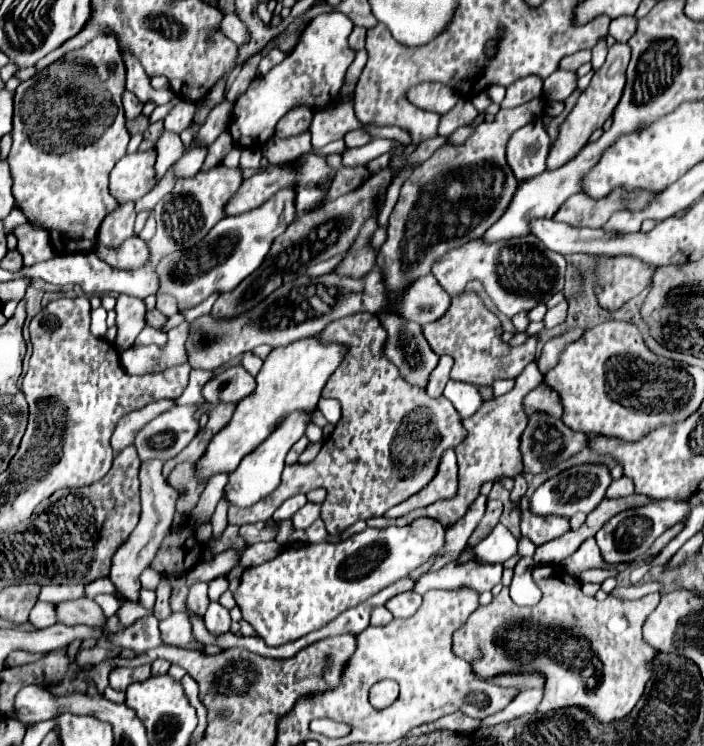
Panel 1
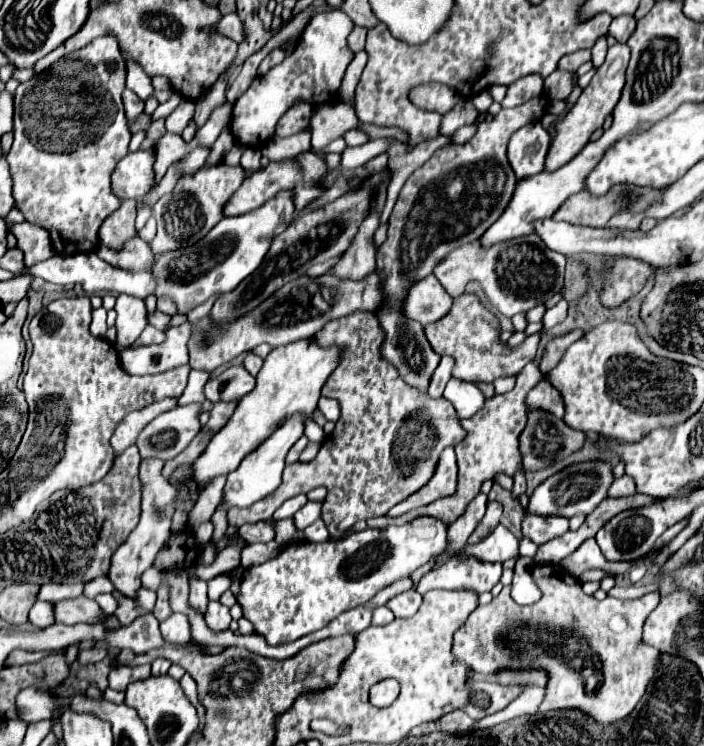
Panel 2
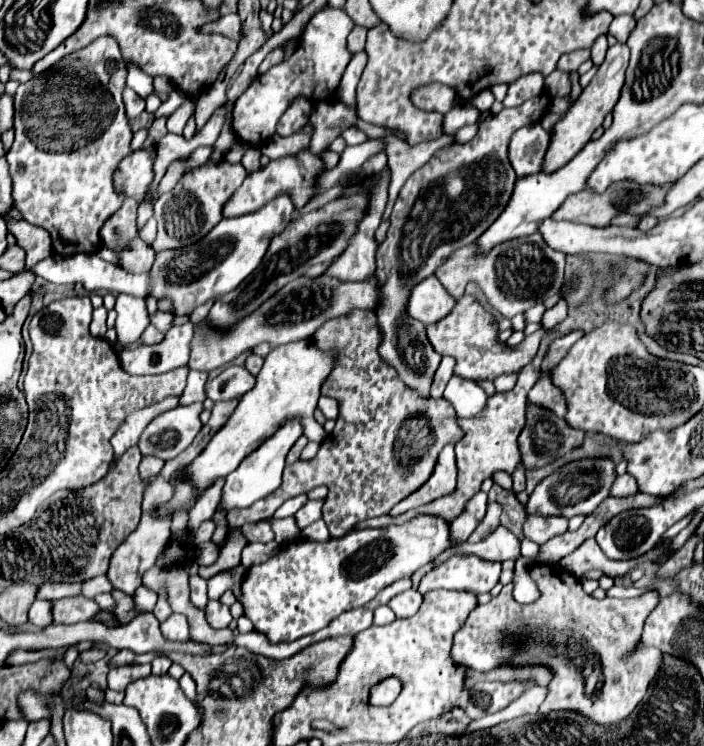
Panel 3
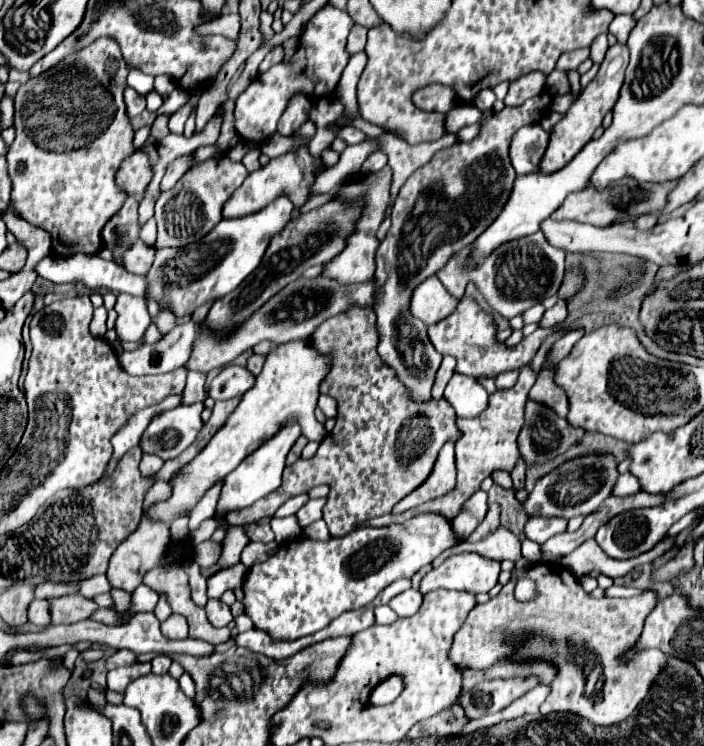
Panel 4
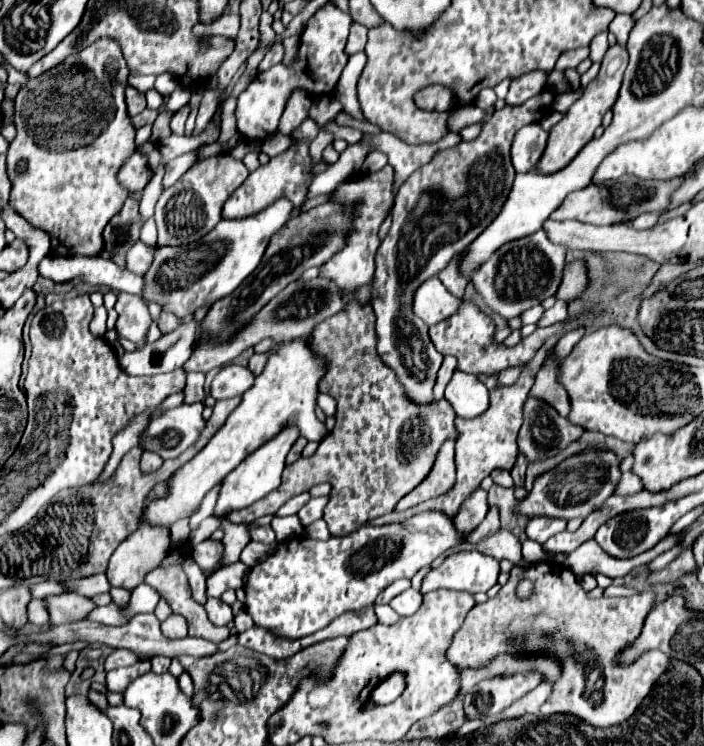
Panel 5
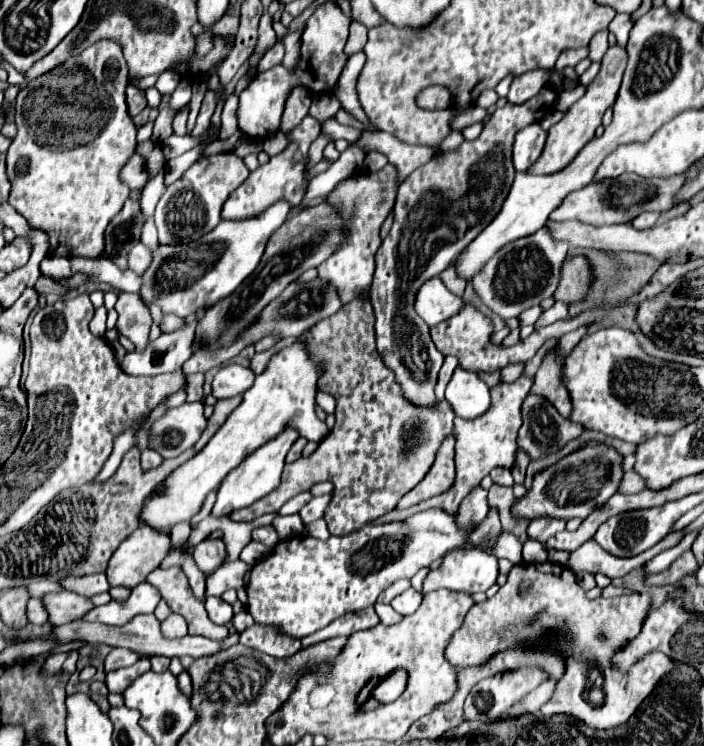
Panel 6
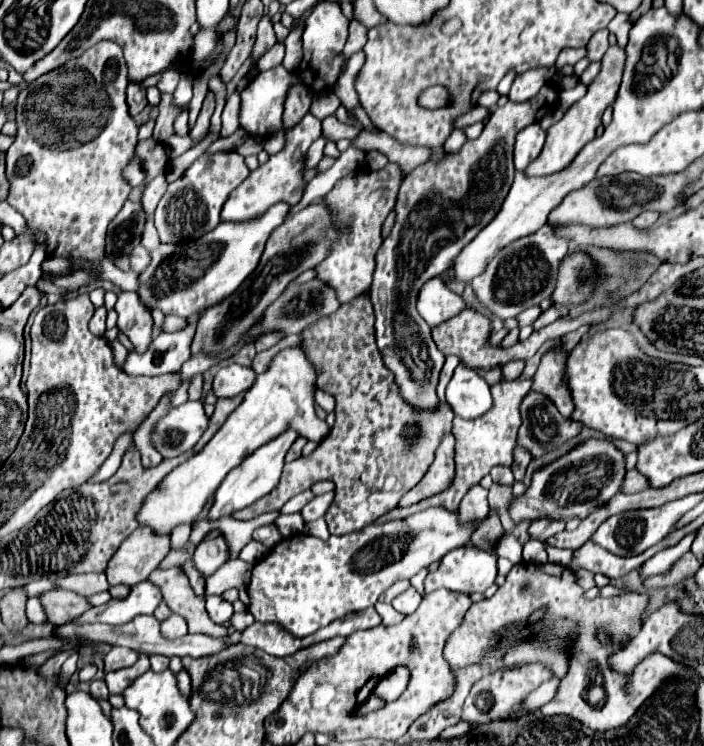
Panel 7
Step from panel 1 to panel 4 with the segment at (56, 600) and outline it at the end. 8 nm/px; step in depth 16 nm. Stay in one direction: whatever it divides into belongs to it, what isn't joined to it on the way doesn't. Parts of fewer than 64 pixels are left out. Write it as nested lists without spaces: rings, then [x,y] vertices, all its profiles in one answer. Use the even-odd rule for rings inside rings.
[[[44,582],[44,584],[36,586],[36,588],[38,588],[36,590],[36,598],[44,598],[44,600],[78,592],[76,586],[70,586],[70,584],[52,584],[52,582]]]

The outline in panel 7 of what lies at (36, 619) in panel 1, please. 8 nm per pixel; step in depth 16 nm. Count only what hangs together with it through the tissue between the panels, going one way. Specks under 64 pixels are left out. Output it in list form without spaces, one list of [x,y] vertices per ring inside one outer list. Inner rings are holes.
[[[30,598],[30,600],[28,600],[26,616],[28,616],[28,620],[30,620],[32,624],[44,624],[44,622],[46,622],[46,612],[44,612],[44,608],[42,608],[42,604],[40,604],[38,598]]]

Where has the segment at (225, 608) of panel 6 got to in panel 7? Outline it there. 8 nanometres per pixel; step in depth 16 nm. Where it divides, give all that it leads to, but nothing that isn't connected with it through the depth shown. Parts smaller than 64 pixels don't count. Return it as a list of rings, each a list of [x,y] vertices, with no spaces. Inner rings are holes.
[[[208,596],[206,610],[210,614],[210,620],[216,624],[226,624],[232,616],[232,604],[228,604],[222,596]]]

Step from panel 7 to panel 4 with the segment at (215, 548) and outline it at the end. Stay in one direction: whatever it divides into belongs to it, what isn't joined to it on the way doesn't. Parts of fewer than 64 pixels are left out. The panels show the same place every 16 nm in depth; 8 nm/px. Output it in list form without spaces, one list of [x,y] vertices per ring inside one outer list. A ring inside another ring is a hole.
[[[212,540],[208,542],[202,542],[196,546],[196,552],[194,552],[194,560],[198,566],[202,568],[210,568],[216,564],[216,560],[220,558],[220,552],[222,552],[222,546],[220,544],[214,544]]]

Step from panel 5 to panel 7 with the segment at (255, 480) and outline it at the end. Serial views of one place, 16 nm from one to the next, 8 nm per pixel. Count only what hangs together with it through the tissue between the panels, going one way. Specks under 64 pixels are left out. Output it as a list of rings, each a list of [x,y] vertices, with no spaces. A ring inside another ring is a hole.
[[[286,430],[280,436],[276,436],[274,440],[266,442],[264,446],[260,446],[256,452],[252,452],[232,472],[228,472],[228,476],[224,478],[224,482],[216,490],[216,502],[214,502],[212,510],[210,510],[210,518],[232,516],[236,510],[242,510],[242,508],[254,504],[256,500],[260,500],[262,496],[266,496],[268,492],[272,492],[278,486],[278,482],[280,482],[280,474],[282,474],[282,466],[284,466],[284,456],[286,456],[286,452],[290,450],[290,446],[294,444],[296,438],[298,438],[296,430]]]

